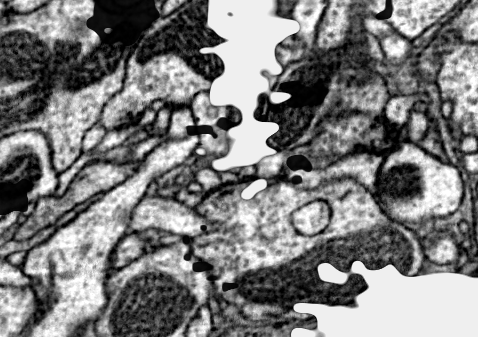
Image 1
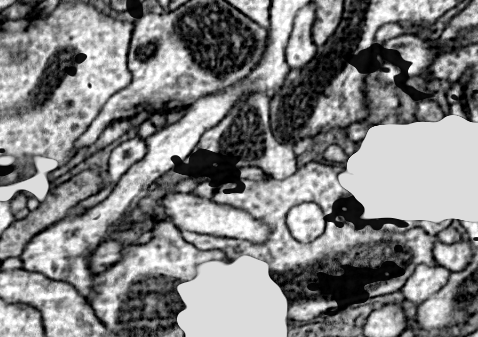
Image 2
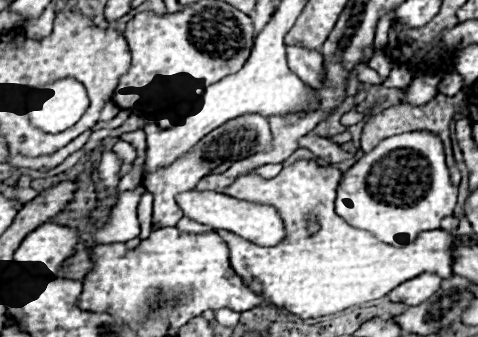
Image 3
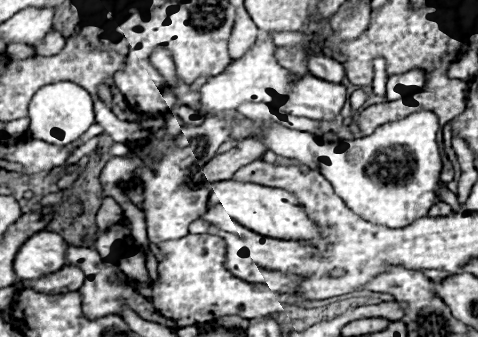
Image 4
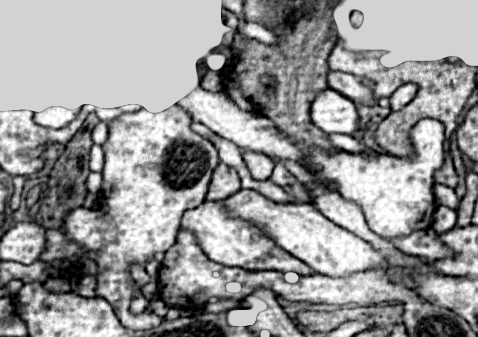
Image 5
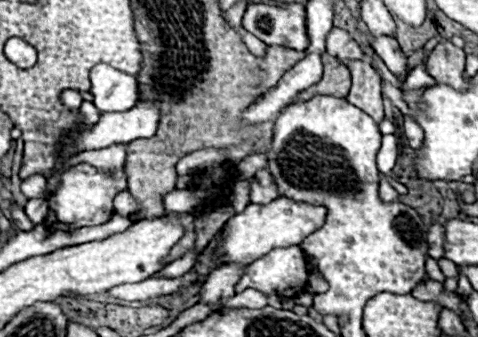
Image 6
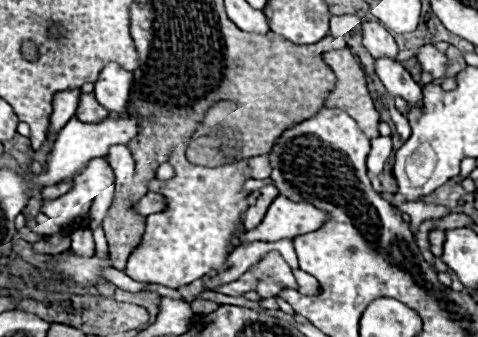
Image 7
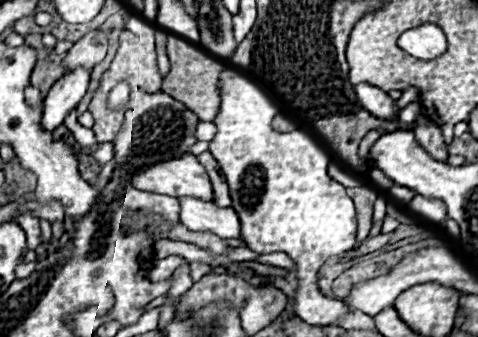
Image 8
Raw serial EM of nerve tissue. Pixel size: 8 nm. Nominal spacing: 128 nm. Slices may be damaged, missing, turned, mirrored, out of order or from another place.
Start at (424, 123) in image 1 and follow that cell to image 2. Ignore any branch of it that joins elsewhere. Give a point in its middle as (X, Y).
(407, 104)

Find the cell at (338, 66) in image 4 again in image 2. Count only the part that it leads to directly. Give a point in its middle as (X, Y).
(300, 50)

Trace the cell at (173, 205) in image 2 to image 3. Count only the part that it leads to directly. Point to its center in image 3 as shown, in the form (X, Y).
(261, 224)

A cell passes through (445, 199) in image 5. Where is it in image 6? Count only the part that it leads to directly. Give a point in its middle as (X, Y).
(35, 187)

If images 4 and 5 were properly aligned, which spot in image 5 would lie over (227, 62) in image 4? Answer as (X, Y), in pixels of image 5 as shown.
(233, 72)

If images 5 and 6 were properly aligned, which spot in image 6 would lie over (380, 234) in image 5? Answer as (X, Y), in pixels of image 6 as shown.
(97, 234)

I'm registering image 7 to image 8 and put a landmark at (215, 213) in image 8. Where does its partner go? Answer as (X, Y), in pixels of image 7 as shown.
(263, 242)

